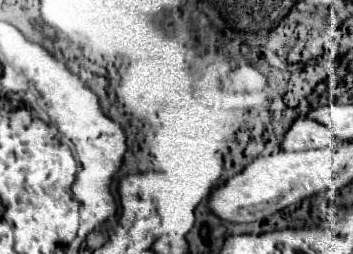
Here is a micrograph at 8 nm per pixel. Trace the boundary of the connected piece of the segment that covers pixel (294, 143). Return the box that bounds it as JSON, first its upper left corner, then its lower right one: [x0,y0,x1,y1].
[280,119,332,151]

